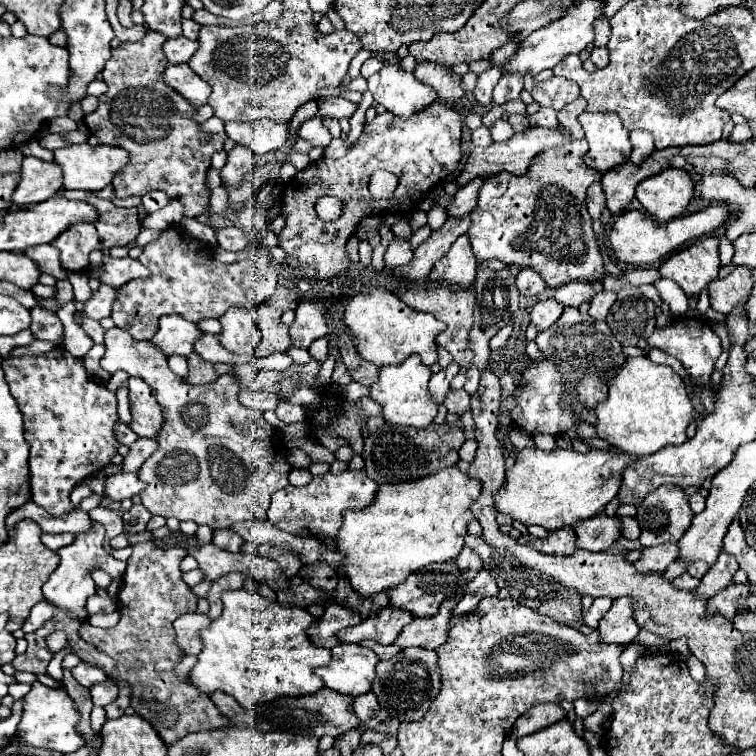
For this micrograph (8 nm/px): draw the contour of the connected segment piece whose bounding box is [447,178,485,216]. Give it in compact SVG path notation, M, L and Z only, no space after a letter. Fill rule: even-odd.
M475 178L469 184L465 184L461 190L457 190L453 206L449 206L449 216L463 216L469 214L477 206L477 196L481 186L485 184L485 178Z

